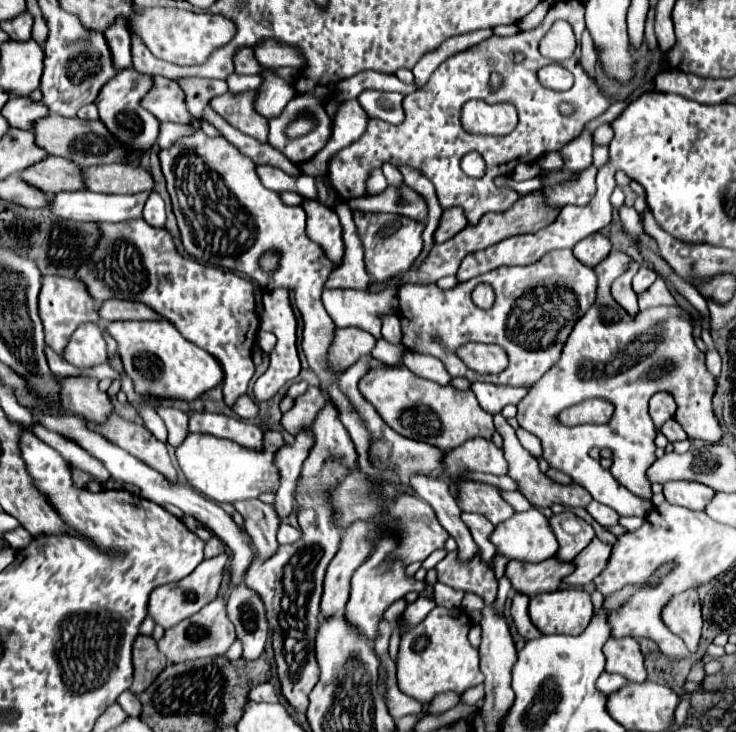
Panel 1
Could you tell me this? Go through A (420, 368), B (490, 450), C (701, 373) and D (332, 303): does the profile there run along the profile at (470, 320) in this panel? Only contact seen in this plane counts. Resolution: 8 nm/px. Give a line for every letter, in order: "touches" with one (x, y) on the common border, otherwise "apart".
A: touches (438, 358)
B: apart
C: touches (572, 329)
D: touches (397, 301)

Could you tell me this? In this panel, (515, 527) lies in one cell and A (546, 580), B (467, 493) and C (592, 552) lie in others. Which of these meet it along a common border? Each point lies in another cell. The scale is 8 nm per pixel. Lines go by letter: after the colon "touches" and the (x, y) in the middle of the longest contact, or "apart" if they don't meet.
A: touches (530, 561)
B: touches (505, 520)
C: apart

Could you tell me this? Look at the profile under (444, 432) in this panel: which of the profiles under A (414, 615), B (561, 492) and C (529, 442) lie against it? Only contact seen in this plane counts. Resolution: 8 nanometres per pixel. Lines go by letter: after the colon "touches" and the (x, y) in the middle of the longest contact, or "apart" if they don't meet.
A: apart
B: touches (493, 422)
C: apart

